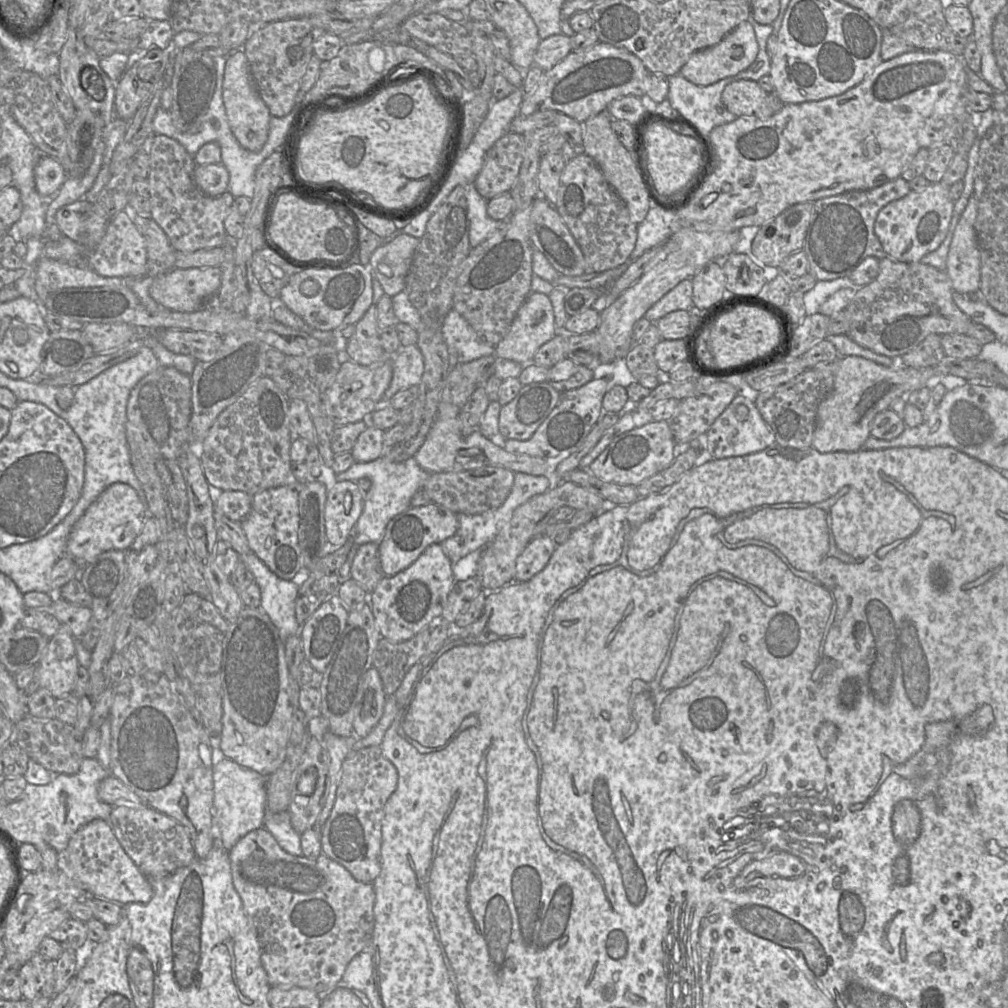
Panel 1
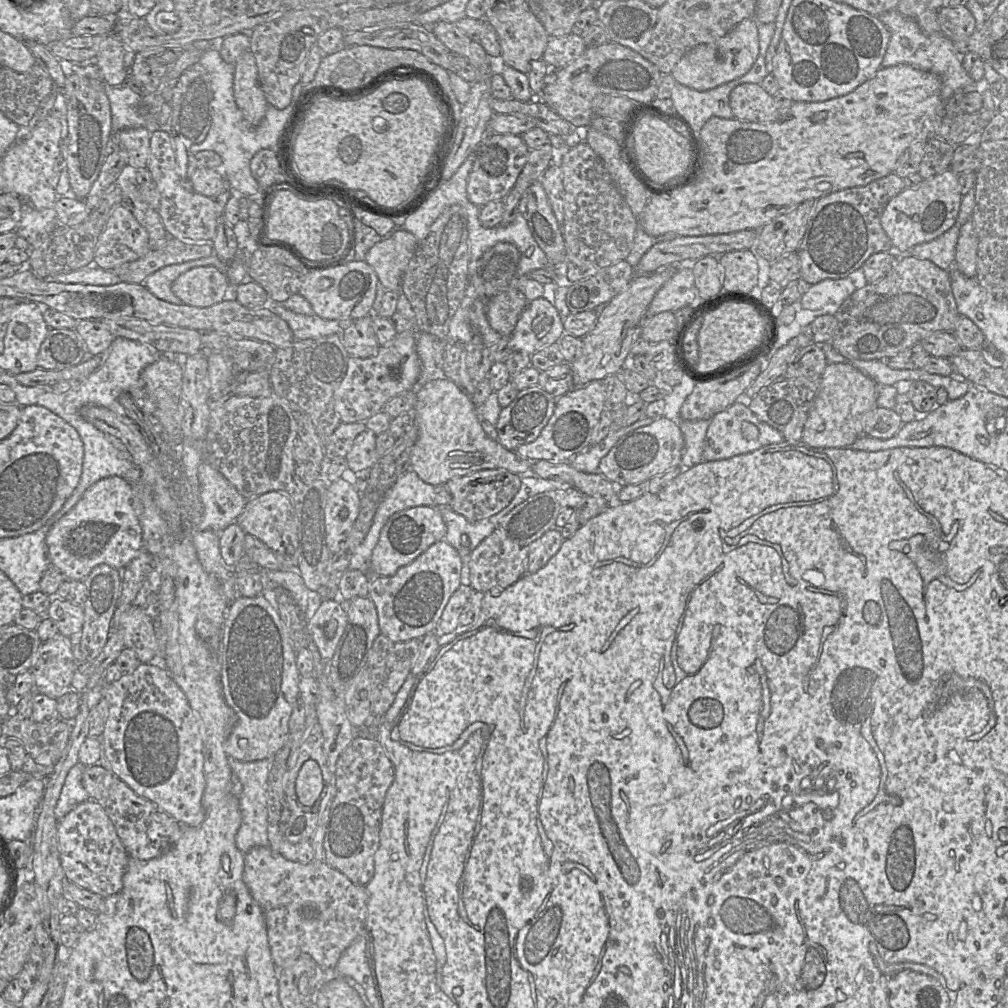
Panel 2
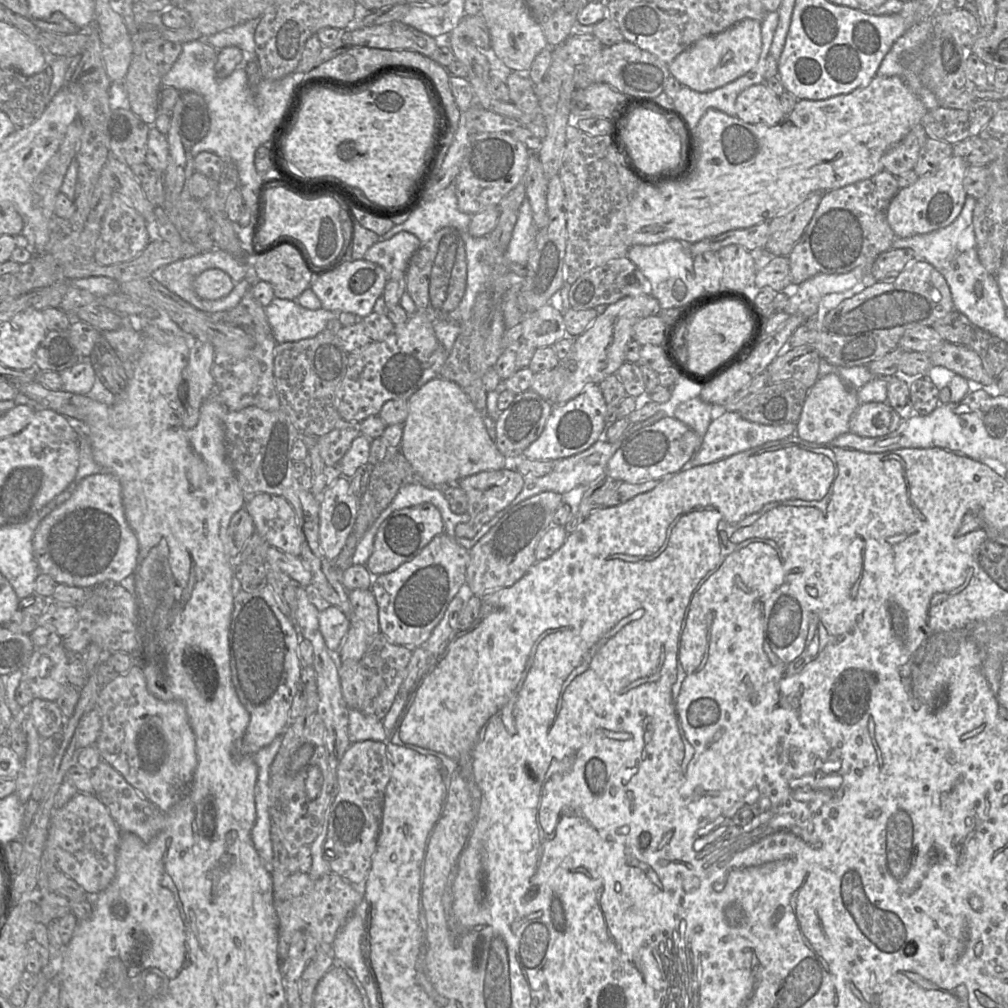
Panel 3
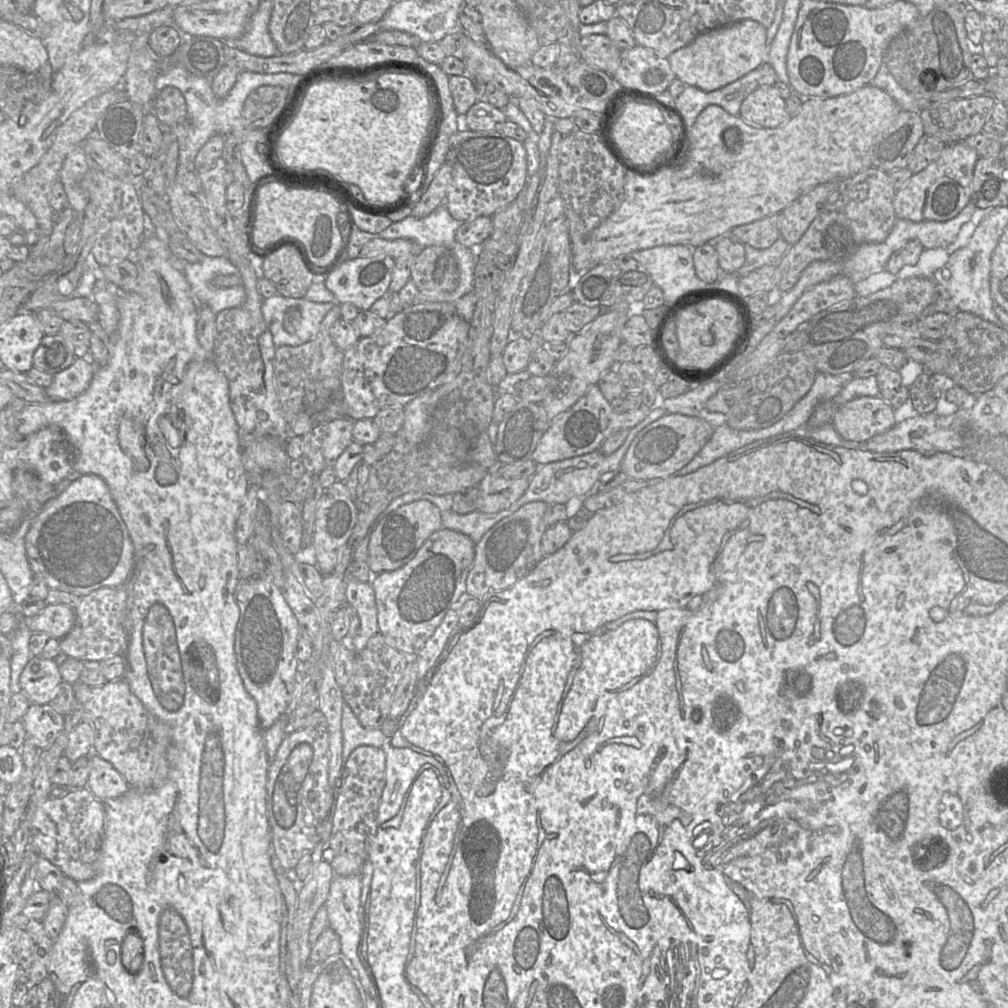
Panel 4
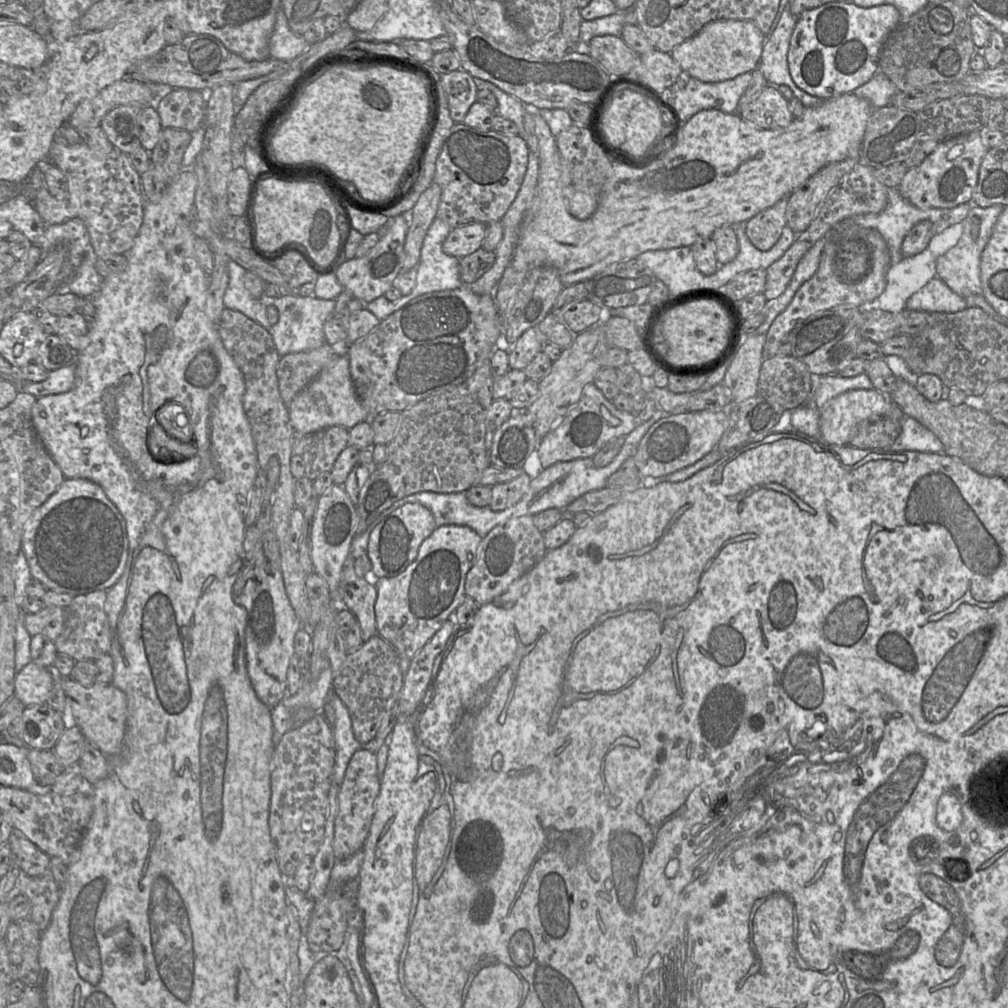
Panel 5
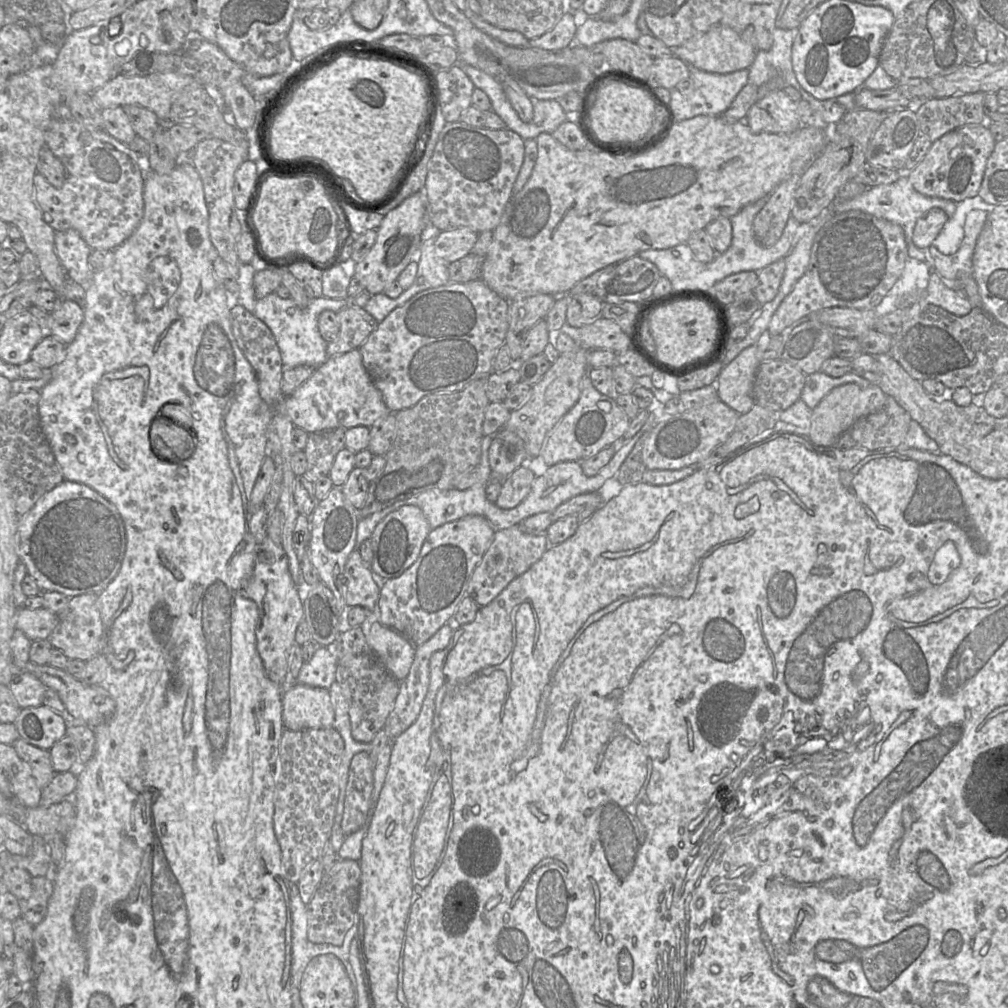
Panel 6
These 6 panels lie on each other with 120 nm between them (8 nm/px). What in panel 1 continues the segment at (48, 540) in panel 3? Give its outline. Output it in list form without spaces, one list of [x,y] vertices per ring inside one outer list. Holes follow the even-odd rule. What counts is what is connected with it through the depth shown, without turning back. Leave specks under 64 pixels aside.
[[[114,483],[93,502],[83,516],[74,525],[66,547],[66,554],[71,556],[80,567],[89,565],[102,553],[109,550],[127,551],[141,534],[148,517],[148,510],[134,488],[124,483]]]

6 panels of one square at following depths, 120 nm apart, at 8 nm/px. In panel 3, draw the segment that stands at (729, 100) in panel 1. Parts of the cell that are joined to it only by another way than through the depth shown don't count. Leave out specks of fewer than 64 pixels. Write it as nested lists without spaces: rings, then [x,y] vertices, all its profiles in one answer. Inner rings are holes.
[[[765,83],[755,84],[743,90],[736,98],[736,116],[750,124],[775,125],[784,116],[779,96]]]

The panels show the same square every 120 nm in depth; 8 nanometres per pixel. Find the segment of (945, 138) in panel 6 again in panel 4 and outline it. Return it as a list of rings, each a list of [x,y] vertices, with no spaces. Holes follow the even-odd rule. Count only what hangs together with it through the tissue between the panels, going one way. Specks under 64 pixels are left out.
[[[963,141],[947,145],[941,155],[924,170],[913,174],[895,193],[893,206],[897,218],[914,222],[947,221],[956,217],[971,201],[972,180],[979,156]]]

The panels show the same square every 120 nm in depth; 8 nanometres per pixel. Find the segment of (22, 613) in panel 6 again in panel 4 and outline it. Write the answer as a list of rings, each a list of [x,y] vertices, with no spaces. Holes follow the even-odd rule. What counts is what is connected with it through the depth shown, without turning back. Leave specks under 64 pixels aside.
[[[46,604],[40,613],[26,619],[32,633],[44,632],[61,639],[74,626],[75,610],[65,604]]]

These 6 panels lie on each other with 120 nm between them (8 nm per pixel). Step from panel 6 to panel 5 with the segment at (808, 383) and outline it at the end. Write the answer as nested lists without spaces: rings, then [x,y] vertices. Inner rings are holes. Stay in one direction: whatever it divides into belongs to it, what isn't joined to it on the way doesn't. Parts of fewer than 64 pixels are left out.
[[[865,373],[855,377],[842,377],[837,374],[814,376],[810,399],[806,404],[820,410],[829,400],[844,392],[873,388],[870,378]]]

